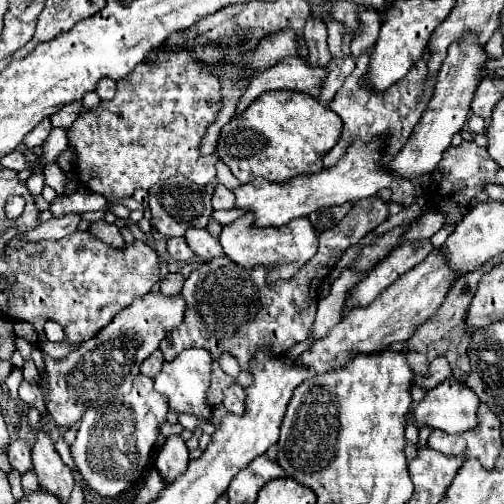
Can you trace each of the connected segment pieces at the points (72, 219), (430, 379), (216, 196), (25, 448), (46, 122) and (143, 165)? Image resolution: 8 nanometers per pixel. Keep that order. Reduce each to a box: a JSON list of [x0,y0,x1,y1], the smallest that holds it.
[[27,214,81,240],[415,356,451,388],[213,184,235,210],[9,440,33,476],[23,118,51,148],[67,50,221,200]]

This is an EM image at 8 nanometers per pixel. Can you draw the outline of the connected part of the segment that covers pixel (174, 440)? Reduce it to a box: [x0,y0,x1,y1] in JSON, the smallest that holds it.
[155,436,189,482]

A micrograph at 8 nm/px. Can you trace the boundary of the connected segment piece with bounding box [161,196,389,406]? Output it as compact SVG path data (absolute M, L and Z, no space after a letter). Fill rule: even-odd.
M369 196L351 208L351 212L331 230L325 230L319 236L319 250L311 262L307 262L291 280L283 282L267 282L267 268L257 266L253 270L245 270L231 262L227 256L219 256L195 268L181 290L181 296L187 302L185 318L179 330L171 330L167 338L161 342L161 352L166 361L172 361L187 348L205 348L213 358L211 386L207 392L209 406L219 406L223 390L233 382L219 366L219 354L223 350L231 350L241 364L239 384L247 386L251 382L249 362L253 352L259 348L269 348L275 354L289 350L297 342L303 342L309 336L311 324L317 312L317 294L315 286L319 286L329 270L337 264L337 260L345 254L345 250L357 244L363 236L373 232L381 222L389 216L389 204L379 196Z

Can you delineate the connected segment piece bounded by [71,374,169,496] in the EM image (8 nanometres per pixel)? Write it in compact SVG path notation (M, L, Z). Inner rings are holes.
M143 374L135 378L133 390L127 396L105 402L97 408L89 408L79 422L77 438L71 444L71 454L87 484L101 496L117 496L119 492L127 490L149 464L153 444L159 436L159 426L165 422L167 412L167 398L155 392L153 380ZM125 478L129 478L129 484Z

